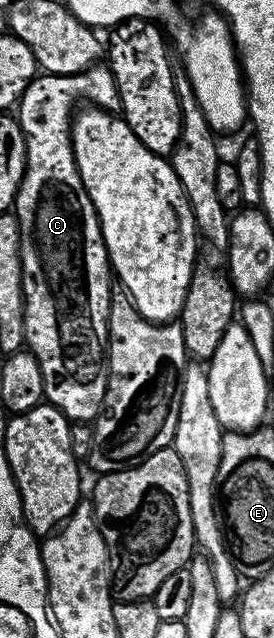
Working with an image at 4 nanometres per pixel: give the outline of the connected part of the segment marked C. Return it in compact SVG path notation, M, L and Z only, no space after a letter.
M95 66L93 68L85 68L83 72L77 72L71 76L51 76L49 74L39 74L28 86L28 90L24 94L26 100L26 108L22 108L16 112L18 124L24 130L24 142L26 143L26 173L18 187L18 198L16 201L16 215L18 225L20 226L20 270L22 271L22 285L24 286L24 330L26 331L25 347L36 358L36 362L40 362L40 374L44 374L44 400L47 404L53 404L62 413L67 416L72 410L78 408L90 408L94 406L98 412L102 411L102 403L106 397L106 373L108 371L108 345L106 343L106 335L108 334L108 310L110 309L110 293L112 291L112 269L110 259L106 253L104 246L104 238L102 237L102 227L98 221L96 210L92 206L92 198L88 198L88 190L84 186L84 182L78 173L76 166L76 158L74 157L74 147L70 141L72 125L70 125L70 115L74 112L74 103L77 100L91 100L94 104L99 104L102 108L114 114L121 113L122 103L120 102L120 94L118 87L114 81L114 76L110 73L109 67Z

